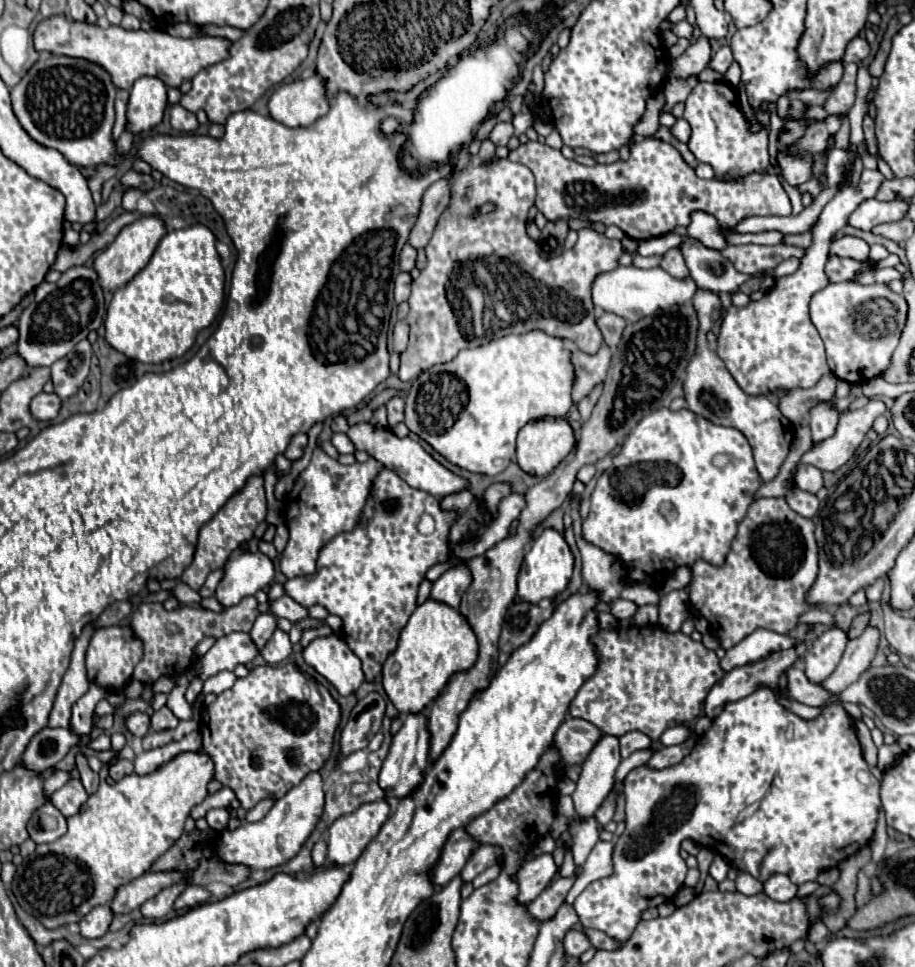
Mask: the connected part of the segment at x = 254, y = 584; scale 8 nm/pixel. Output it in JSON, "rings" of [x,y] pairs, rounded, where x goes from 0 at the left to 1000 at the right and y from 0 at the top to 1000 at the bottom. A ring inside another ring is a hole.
{"rings":[[[266,566],[257,568],[246,586],[244,586],[244,599],[237,605],[235,619],[244,628],[259,626],[266,617],[279,615],[283,609],[292,607],[298,601],[298,582],[292,574],[274,572]]]}

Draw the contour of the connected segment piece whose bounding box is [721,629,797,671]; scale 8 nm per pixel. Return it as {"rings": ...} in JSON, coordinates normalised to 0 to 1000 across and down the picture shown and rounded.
{"rings":[[[827,650],[819,659],[810,661],[805,667],[801,667],[792,675],[792,679],[788,681],[788,690],[792,694],[799,694],[803,690],[810,690],[810,688],[816,688],[816,686],[825,686],[825,684],[838,679],[843,673],[862,671],[869,665],[871,665],[869,661],[858,659],[854,655],[845,655],[840,650]]]}

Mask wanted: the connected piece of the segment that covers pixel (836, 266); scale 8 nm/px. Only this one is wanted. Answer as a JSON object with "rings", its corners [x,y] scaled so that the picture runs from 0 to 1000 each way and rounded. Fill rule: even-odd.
{"rings":[[[908,266],[902,274],[902,282],[910,293],[917,291],[930,291],[937,282],[943,282],[948,278],[956,278],[958,272],[952,268],[945,270],[934,270],[934,268],[919,268],[919,266]]]}

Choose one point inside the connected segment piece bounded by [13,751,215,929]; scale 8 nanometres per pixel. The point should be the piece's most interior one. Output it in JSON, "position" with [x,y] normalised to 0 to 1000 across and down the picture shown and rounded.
{"position":[131,858]}

